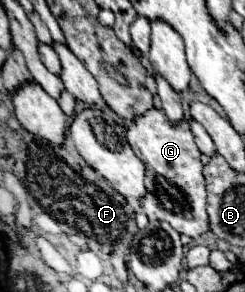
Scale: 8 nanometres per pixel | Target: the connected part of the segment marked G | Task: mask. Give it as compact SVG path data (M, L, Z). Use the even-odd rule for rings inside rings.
M154 108L126 122L124 128L130 148L146 166L146 196L140 200L144 214L150 220L168 222L174 230L190 238L204 234L208 230L206 184L202 176L204 166L200 162L200 150L194 144L188 120L184 118L182 122L172 124L162 108Z

